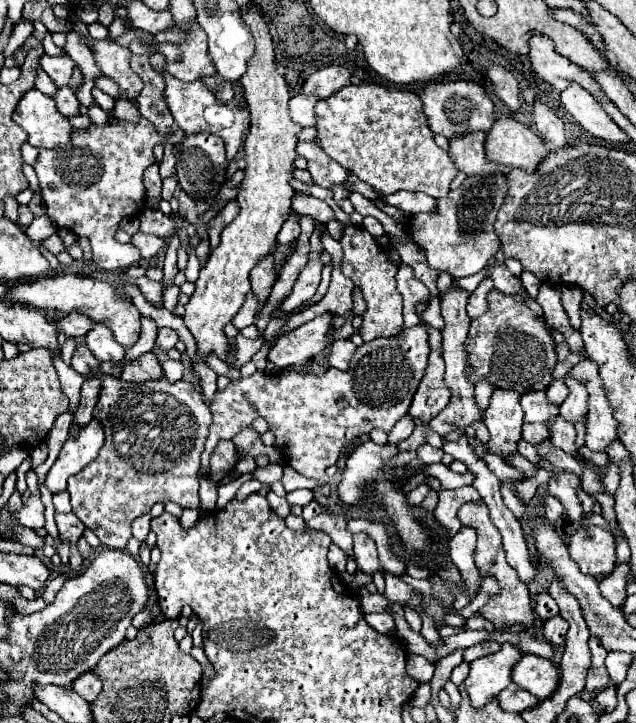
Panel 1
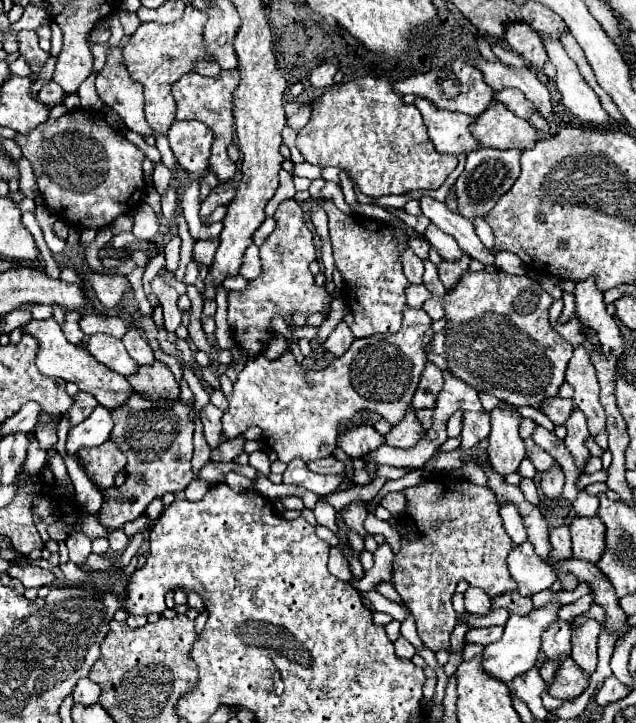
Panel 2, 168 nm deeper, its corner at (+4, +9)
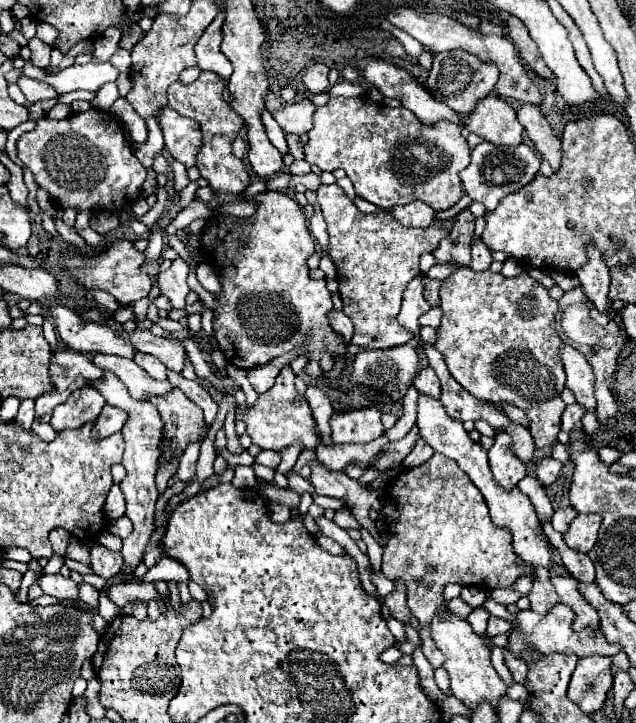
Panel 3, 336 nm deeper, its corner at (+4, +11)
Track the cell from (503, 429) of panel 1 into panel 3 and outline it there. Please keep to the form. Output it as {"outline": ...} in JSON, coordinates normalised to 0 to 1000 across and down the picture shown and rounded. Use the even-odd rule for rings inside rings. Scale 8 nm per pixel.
{"outline":[[[785,599],[778,604],[778,615],[769,624],[769,643],[775,651],[775,663],[791,676],[813,674],[813,668],[829,657],[825,640],[816,638],[800,624],[800,602],[797,599]]]}

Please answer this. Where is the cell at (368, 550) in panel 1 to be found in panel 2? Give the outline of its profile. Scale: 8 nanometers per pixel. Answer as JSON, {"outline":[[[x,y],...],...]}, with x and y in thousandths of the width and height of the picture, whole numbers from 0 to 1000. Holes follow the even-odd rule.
{"outline":[[[555,693],[555,696],[546,698],[546,704],[542,704],[542,723],[546,723],[546,729],[552,734],[564,737],[571,746],[580,740],[574,734],[574,726],[571,726],[574,715],[577,715],[577,707],[574,707],[574,701],[571,701],[568,693]]]}

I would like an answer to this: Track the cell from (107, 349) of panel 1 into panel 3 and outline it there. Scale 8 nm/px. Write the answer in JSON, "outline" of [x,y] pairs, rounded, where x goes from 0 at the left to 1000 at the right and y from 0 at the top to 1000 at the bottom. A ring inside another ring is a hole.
{"outline":[[[153,488],[146,502],[156,510],[165,510],[184,519],[193,527],[193,533],[203,538],[206,549],[215,555],[231,555],[234,549],[263,546],[272,538],[266,527],[241,527],[241,521],[234,521],[222,508],[215,508],[209,497]]]}

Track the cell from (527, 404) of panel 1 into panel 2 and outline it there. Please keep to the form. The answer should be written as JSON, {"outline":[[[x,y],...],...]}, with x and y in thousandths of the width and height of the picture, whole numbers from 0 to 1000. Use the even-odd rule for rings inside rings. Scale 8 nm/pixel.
{"outline":[[[879,546],[873,549],[860,549],[851,555],[851,568],[873,585],[882,588],[888,585],[888,580],[895,577],[895,568],[901,566],[901,555],[898,552],[885,552]]]}

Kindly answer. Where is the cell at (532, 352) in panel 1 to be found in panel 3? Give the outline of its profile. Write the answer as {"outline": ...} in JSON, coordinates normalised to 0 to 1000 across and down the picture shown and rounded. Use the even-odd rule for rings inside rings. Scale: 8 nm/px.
{"outline":[[[725,369],[709,383],[703,383],[693,391],[690,411],[697,444],[684,483],[700,491],[709,519],[750,552],[772,557],[807,557],[822,566],[841,618],[869,615],[882,593],[882,574],[892,563],[882,552],[882,544],[888,538],[888,513],[879,497],[885,472],[873,458],[873,433],[879,427],[876,416],[869,416],[860,400],[829,378],[797,386],[788,378],[750,378],[741,369]]]}

